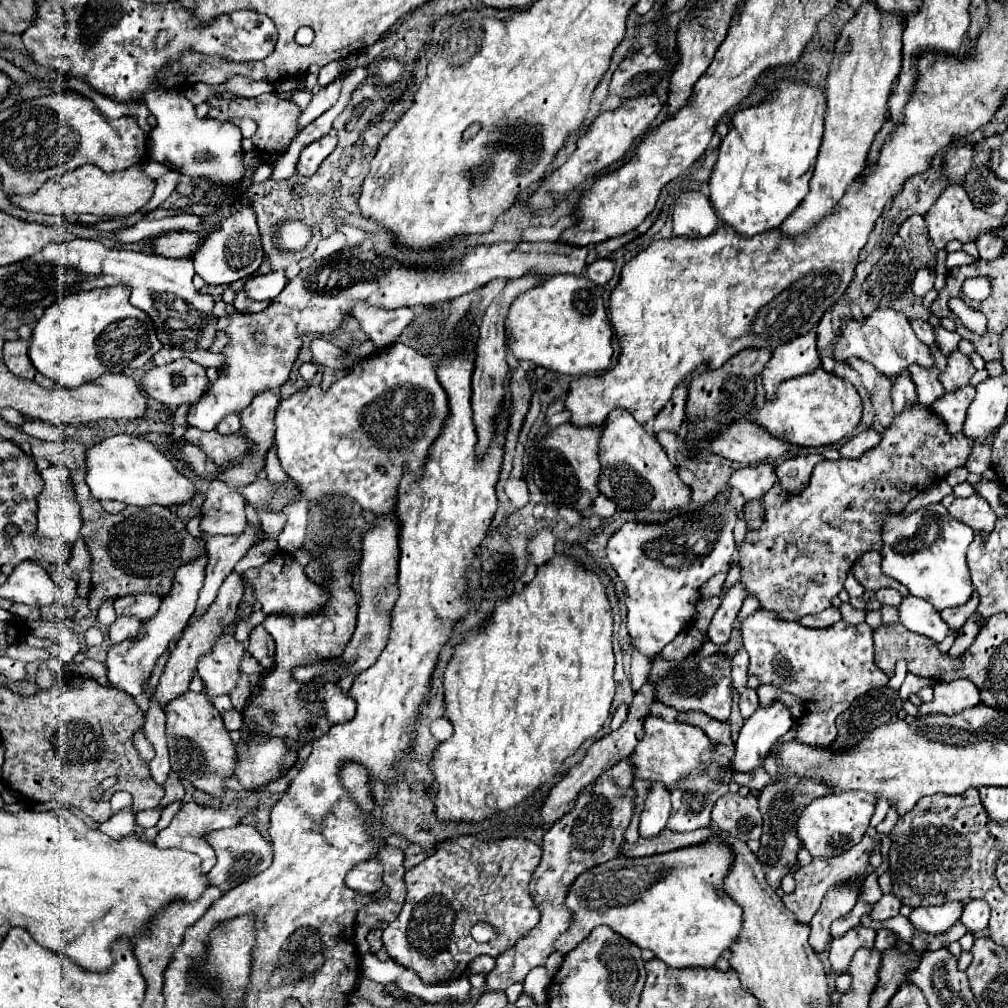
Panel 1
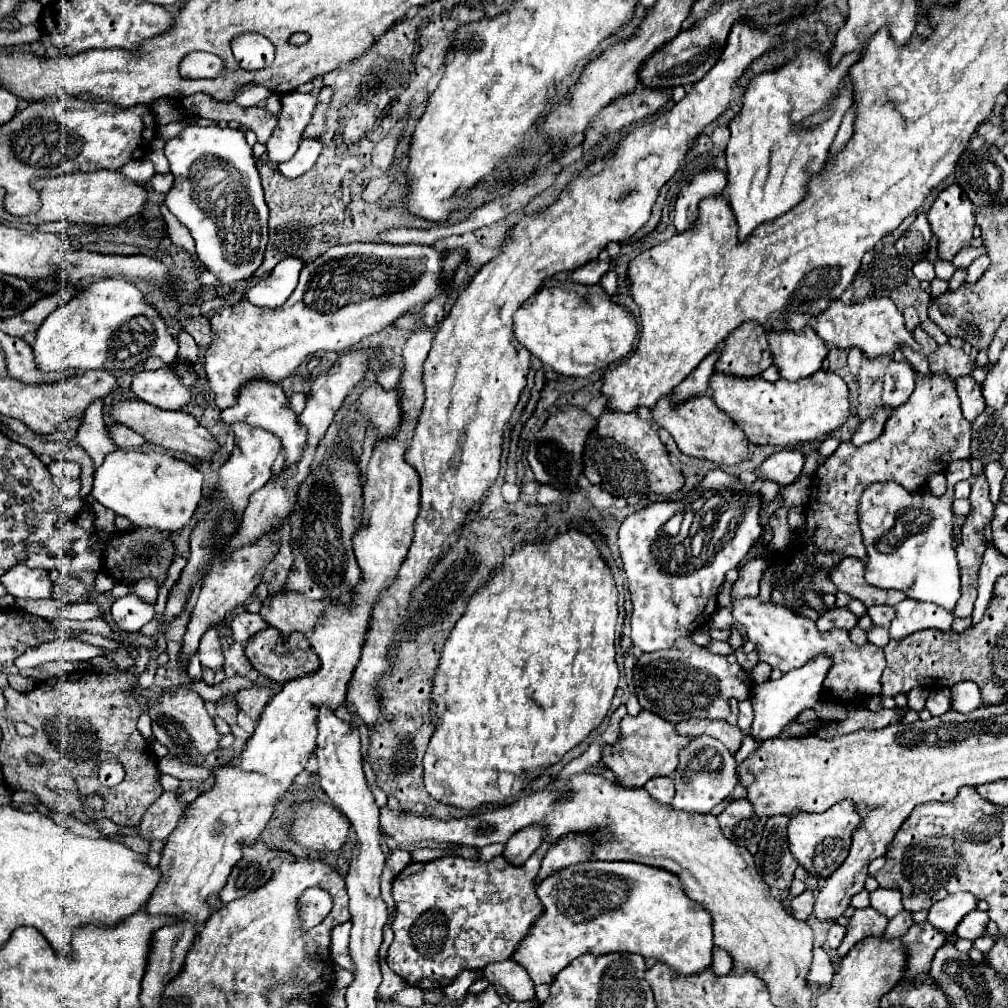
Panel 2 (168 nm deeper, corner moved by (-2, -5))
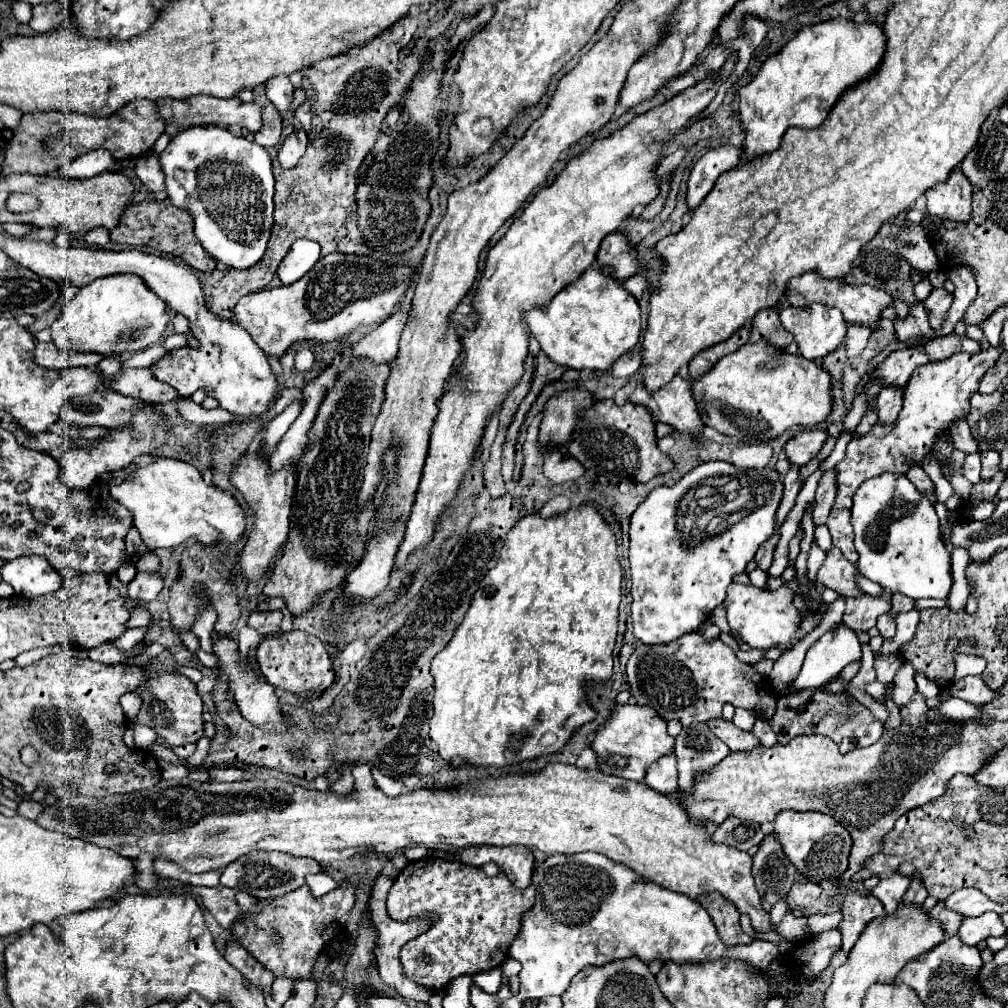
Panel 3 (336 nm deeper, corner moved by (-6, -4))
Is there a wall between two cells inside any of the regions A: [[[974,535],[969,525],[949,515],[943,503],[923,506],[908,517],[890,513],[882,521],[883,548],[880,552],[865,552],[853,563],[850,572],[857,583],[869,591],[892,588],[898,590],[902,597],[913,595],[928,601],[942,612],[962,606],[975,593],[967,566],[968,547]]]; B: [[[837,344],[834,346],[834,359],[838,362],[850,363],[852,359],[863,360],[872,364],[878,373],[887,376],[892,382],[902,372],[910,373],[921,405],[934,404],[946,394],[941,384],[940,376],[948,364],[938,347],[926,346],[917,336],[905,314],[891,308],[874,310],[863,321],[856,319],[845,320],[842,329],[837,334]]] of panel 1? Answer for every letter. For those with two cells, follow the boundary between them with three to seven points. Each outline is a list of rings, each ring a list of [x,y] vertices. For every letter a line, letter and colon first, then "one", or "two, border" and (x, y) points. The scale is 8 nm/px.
A: two, border (880, 552), (881, 570), (899, 581), (910, 594)
B: two, border (931, 349), (930, 353), (933, 363), (930, 368), (914, 363), (908, 371)

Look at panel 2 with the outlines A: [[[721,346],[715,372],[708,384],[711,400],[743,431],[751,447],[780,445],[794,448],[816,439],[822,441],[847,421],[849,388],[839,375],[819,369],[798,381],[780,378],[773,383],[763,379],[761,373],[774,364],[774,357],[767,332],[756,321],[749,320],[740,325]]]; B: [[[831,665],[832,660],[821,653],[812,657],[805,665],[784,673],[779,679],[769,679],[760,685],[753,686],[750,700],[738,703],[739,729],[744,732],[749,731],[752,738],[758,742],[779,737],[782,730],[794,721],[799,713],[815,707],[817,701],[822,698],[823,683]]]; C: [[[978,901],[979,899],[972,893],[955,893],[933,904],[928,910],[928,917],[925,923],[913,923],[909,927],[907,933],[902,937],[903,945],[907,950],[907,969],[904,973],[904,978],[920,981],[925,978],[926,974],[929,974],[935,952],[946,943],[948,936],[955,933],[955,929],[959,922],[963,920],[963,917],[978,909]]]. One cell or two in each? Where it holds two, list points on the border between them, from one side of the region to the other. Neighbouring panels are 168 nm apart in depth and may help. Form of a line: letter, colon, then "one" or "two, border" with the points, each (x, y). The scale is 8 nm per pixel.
A: two, border (715, 372), (720, 371), (728, 375), (760, 375)
B: two, border (750, 699), (753, 718), (749, 725), (749, 730)
C: two, border (927, 919), (932, 926), (935, 926), (947, 936)

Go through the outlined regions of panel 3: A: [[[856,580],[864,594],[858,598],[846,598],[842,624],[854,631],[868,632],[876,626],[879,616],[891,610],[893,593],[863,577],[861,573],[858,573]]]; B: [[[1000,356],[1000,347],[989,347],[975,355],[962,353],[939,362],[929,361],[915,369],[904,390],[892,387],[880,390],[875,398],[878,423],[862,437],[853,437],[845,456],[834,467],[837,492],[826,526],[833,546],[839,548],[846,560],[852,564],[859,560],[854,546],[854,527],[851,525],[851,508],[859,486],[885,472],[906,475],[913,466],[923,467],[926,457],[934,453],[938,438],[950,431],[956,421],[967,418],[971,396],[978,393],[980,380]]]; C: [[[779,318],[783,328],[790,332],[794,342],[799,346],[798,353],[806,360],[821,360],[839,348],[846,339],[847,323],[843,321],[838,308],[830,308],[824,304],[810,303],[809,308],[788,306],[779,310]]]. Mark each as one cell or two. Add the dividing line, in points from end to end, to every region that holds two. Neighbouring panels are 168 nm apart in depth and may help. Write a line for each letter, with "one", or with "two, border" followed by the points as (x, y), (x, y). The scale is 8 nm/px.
A: two, border (884, 589), (882, 596), (864, 594)
B: two, border (902, 390), (901, 407), (896, 418), (889, 424), (878, 423)
C: one

